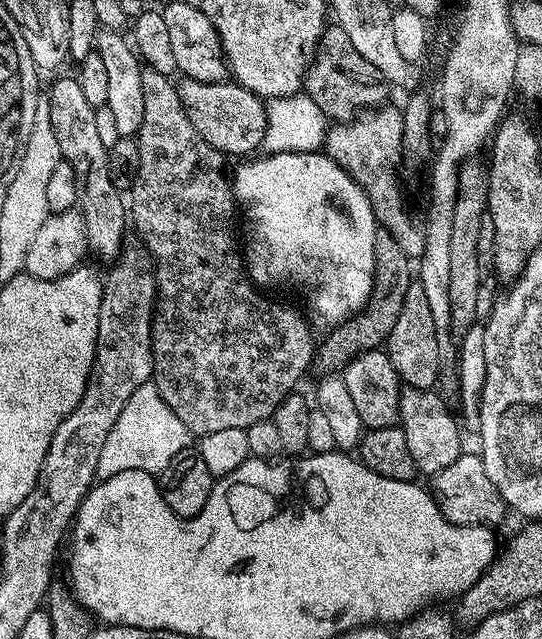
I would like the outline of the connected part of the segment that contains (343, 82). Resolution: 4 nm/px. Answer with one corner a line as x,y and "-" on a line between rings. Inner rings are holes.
333,24
321,36
319,49
305,72
303,90
311,100
315,100
315,104
319,104
326,118
339,123
350,121
364,111
380,107
386,101
387,83
381,78
379,71
355,50
343,28

